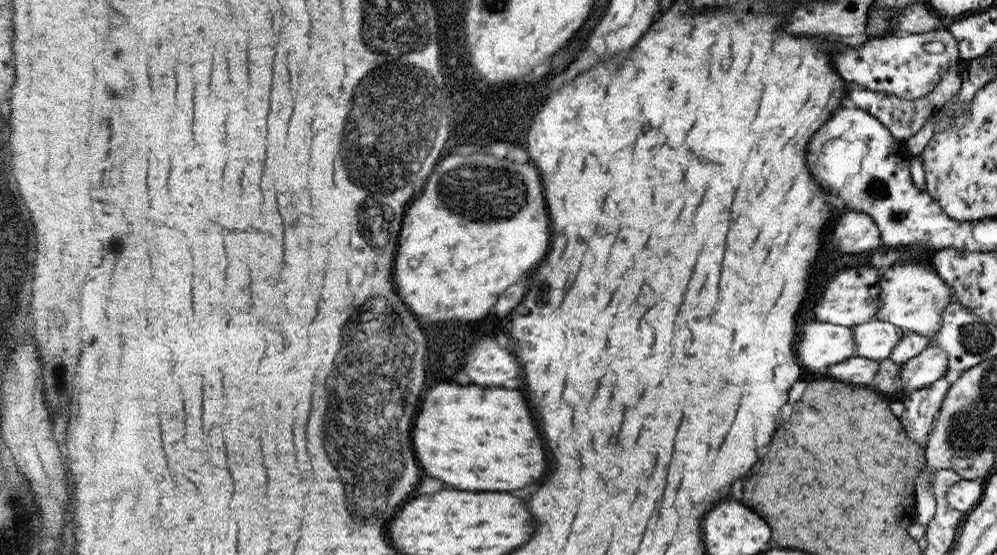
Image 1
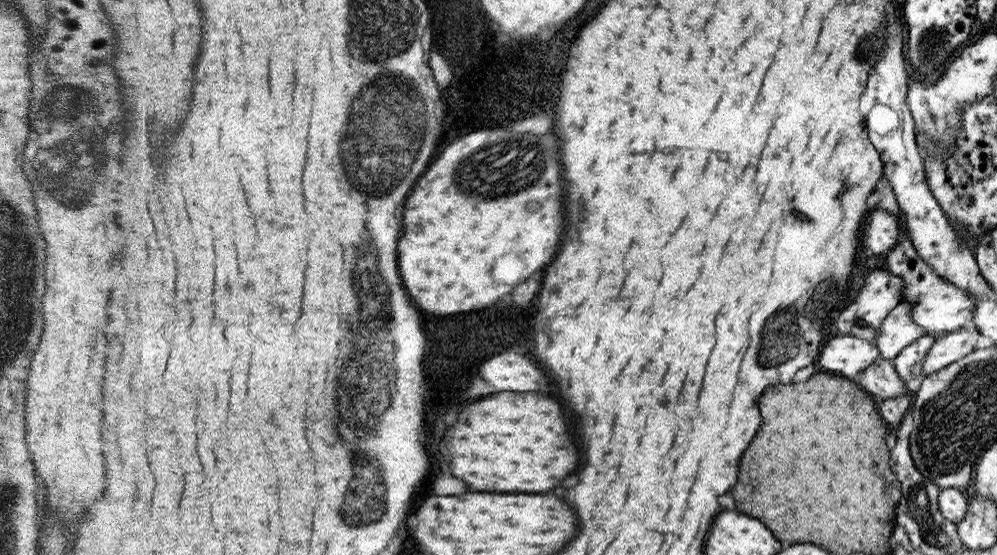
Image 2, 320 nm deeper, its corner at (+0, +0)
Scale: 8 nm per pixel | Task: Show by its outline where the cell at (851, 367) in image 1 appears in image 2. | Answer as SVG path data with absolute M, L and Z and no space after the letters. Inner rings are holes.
M879 357L862 373L860 386L880 400L896 398L907 393L905 380L902 380L891 361Z

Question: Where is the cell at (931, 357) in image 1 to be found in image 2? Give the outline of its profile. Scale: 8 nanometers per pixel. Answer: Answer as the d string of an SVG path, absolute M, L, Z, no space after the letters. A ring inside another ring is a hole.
M968 324L962 329L936 337L932 348L923 360L923 376L945 369L973 353L981 333L976 326Z

